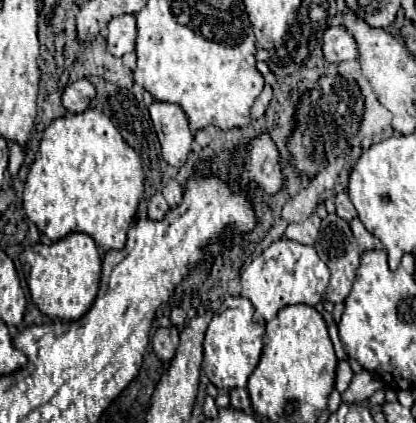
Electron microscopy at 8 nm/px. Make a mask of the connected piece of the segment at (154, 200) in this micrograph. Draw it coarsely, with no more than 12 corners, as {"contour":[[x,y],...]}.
{"contour":[[161,192],[148,202],[148,217],[160,221],[169,210]]}

